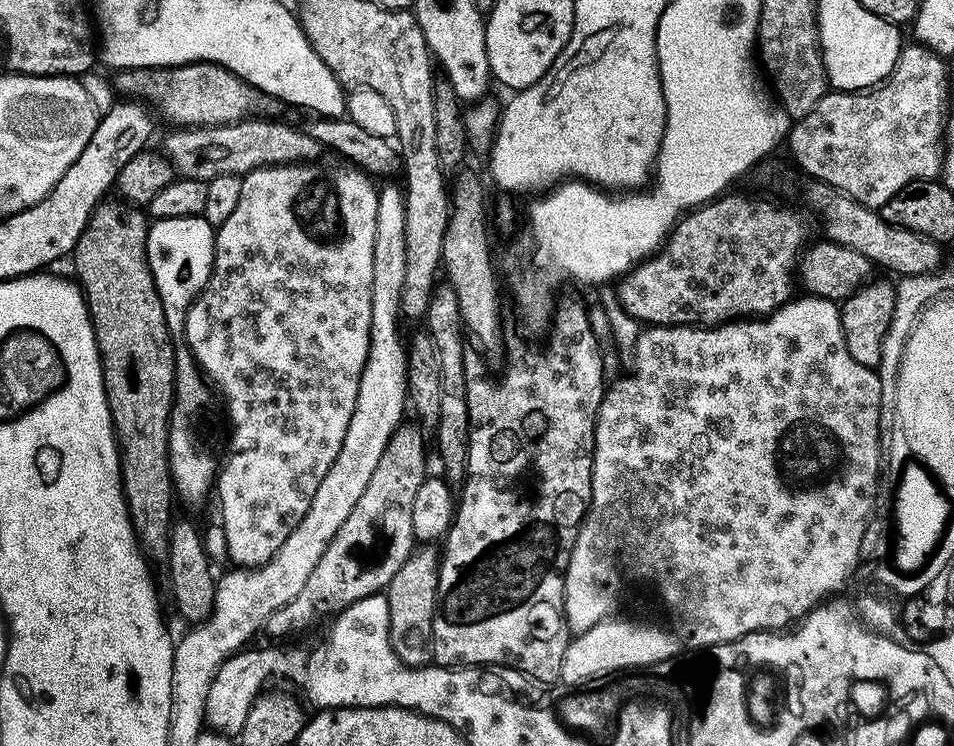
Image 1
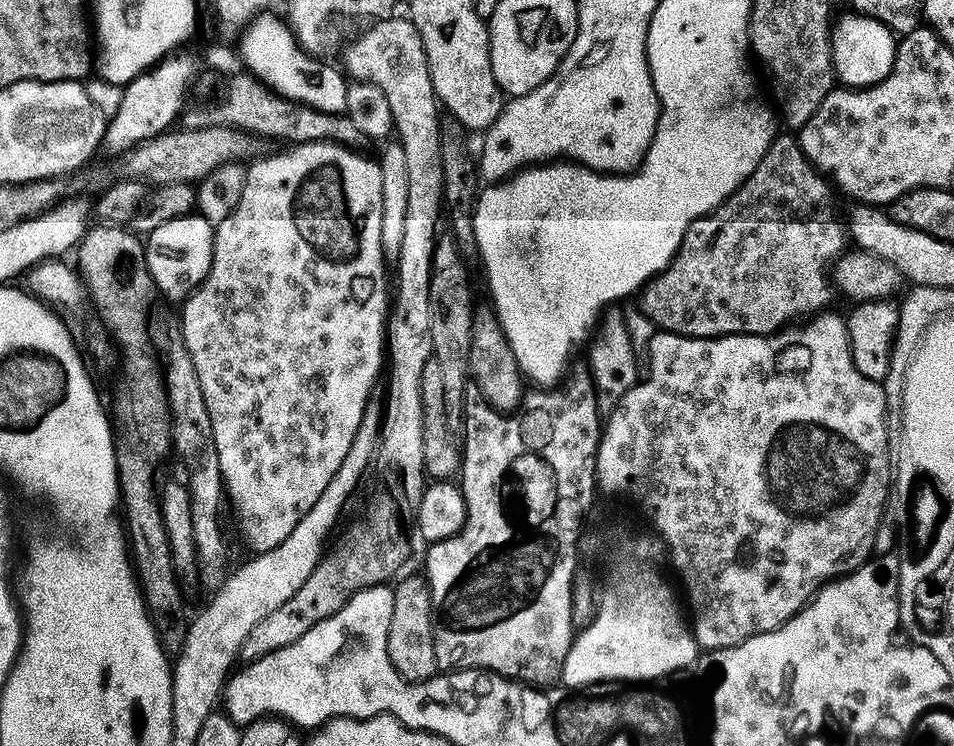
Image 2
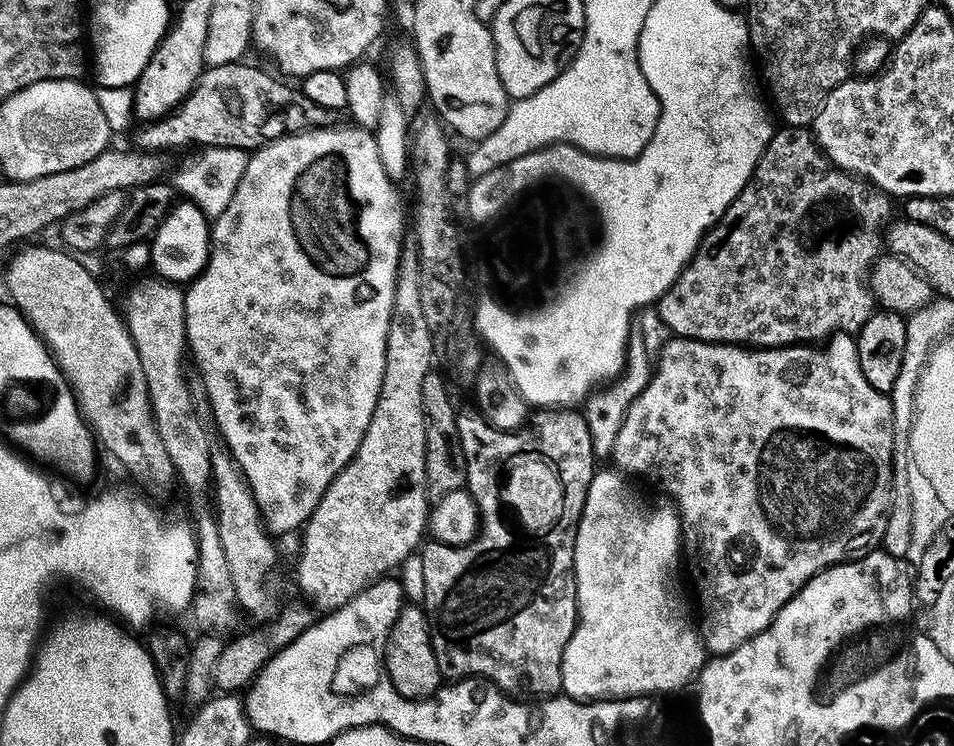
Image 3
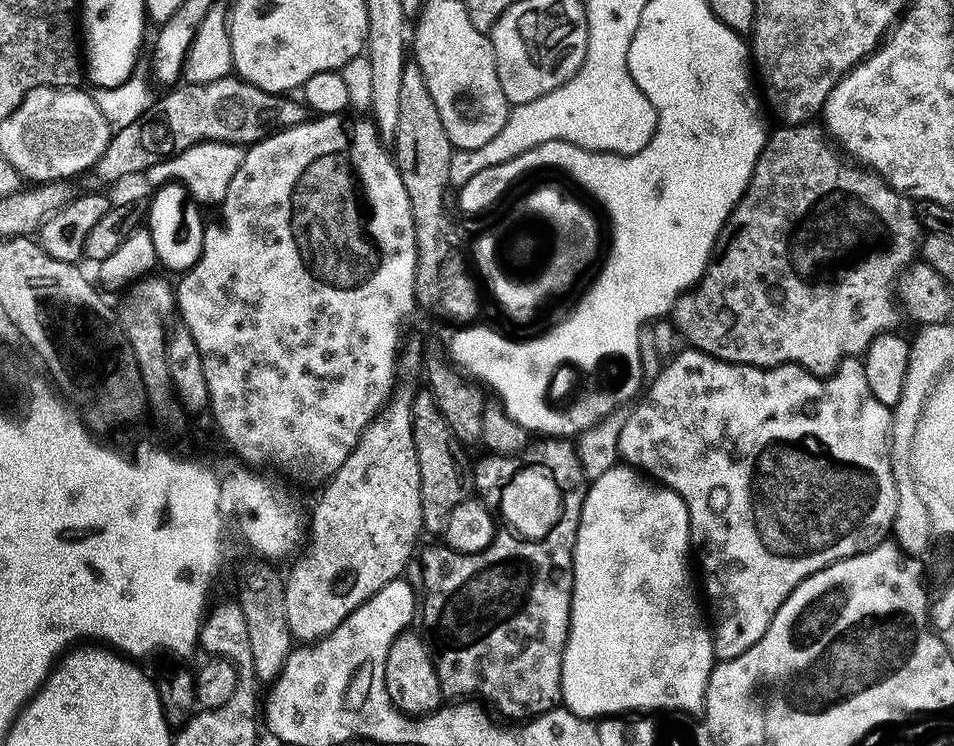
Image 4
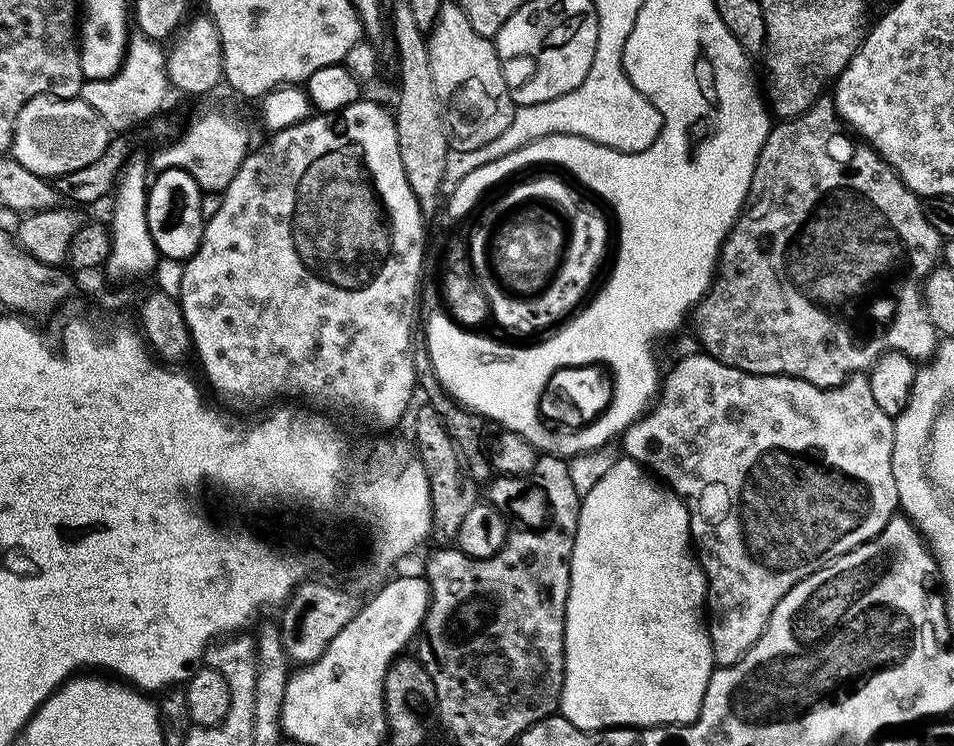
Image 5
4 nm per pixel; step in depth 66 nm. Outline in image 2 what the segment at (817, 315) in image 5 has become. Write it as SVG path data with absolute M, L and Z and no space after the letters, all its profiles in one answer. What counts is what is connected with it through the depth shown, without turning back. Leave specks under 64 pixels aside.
M777 134L772 145L766 150L762 162L750 175L731 192L713 212L692 221L682 238L676 256L667 264L657 276L652 277L639 293L640 308L643 319L648 320L661 332L673 332L679 336L693 336L694 338L711 338L712 336L737 336L745 332L747 336L768 336L778 332L781 328L795 325L805 318L811 318L827 309L834 297L834 285L830 279L830 269L837 258L844 255L850 244L850 232L845 221L836 213L836 196L833 185L827 176L823 176L813 164L808 161L806 154L800 149L800 141L795 135L784 136Z

